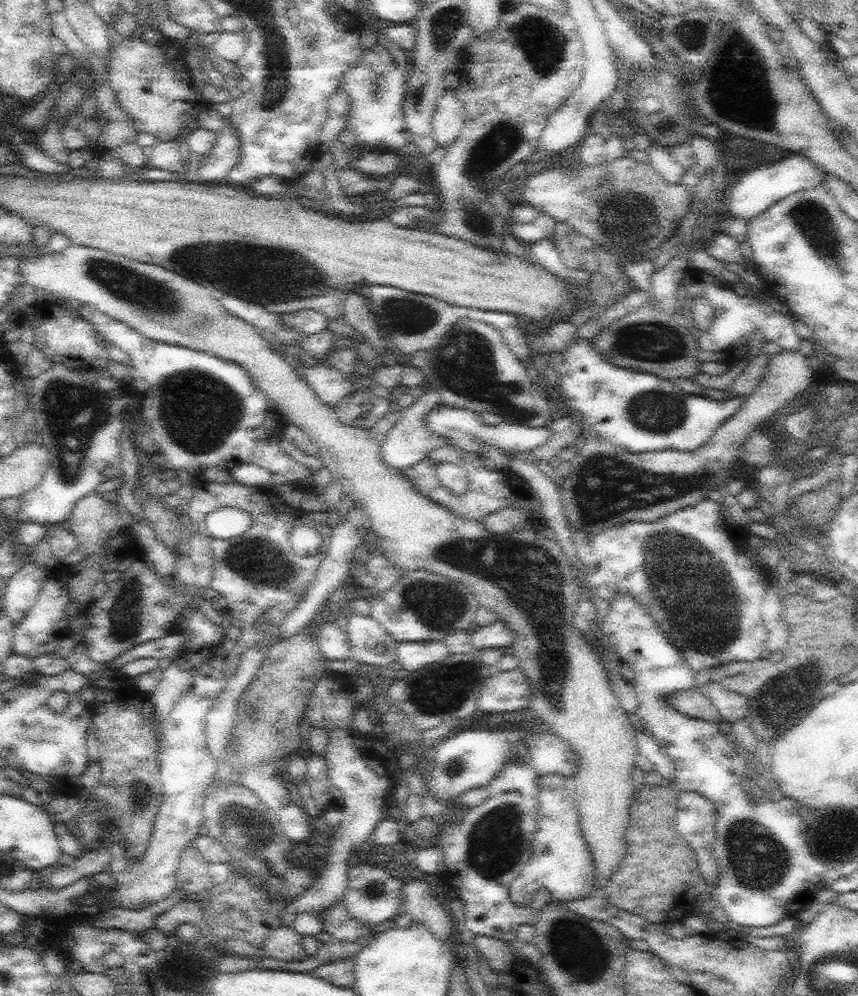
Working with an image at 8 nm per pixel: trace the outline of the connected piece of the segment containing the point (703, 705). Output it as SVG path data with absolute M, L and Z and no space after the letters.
M689 688L672 693L668 698L668 705L672 705L674 709L693 718L706 719L709 721L722 720L722 715L714 709L714 705L710 699L697 688Z

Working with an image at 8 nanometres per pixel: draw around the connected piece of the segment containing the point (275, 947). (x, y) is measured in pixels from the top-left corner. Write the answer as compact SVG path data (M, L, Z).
M282 925L273 930L266 939L264 953L268 957L286 962L304 960L308 952L302 945L302 935L291 926Z

